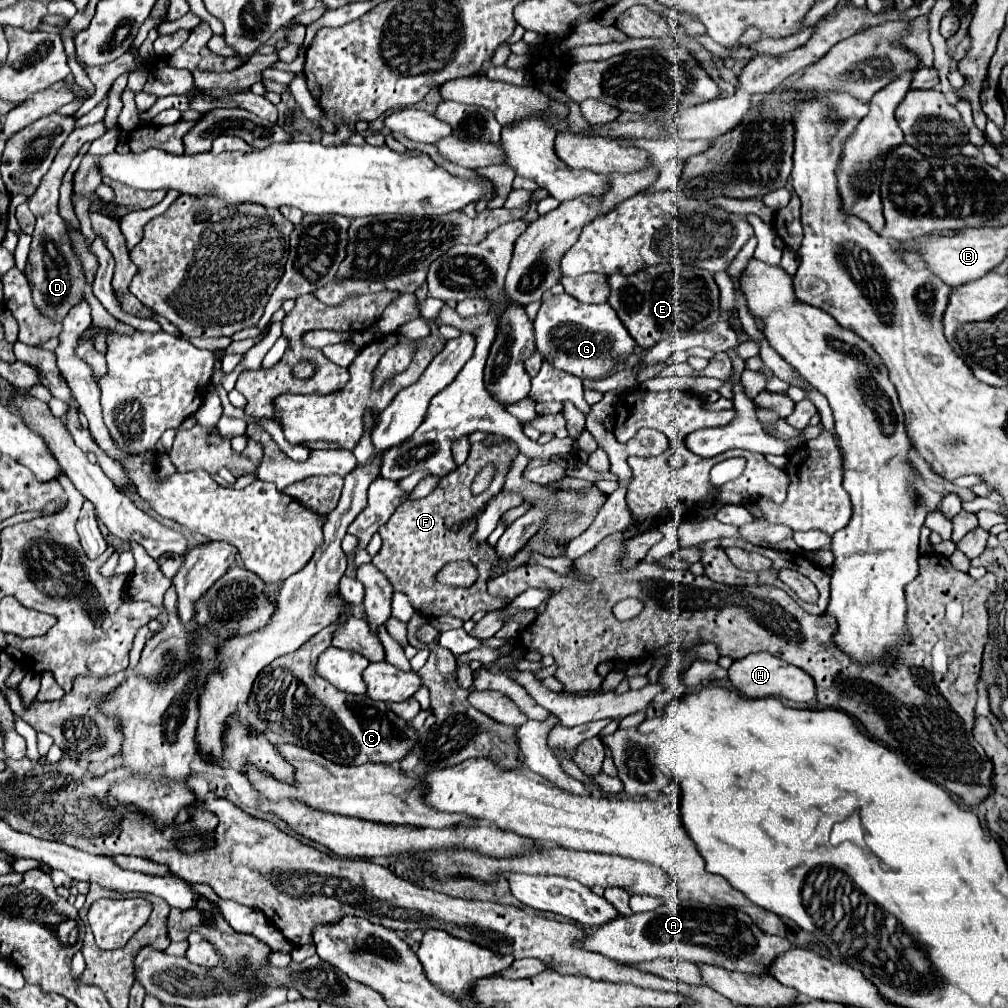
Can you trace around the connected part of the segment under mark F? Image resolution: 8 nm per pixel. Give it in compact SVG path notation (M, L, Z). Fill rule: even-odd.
M474 442L468 454L468 460L462 466L442 476L438 486L426 498L407 500L401 504L390 516L388 524L384 524L378 530L382 536L382 548L372 558L372 564L392 582L394 590L404 592L410 604L414 606L414 610L422 612L426 618L456 616L462 620L470 620L470 616L478 610L490 612L504 606L504 600L496 600L488 596L486 592L488 568L492 566L492 560L496 560L494 548L488 546L486 542L472 544L468 536L474 532L476 524L474 522L464 524L464 518L480 514L480 508L484 508L486 502L500 492L508 464L512 456L516 454L518 454L518 448L512 442L506 442L502 446L492 446L492 448L484 448L482 442ZM486 464L494 464L496 472L490 486L476 496L470 492L470 486ZM458 520L462 522L462 530L454 534L452 524L456 524ZM452 560L470 560L474 568L478 570L478 578L470 588L452 588L452 586L440 586L434 582L436 572Z

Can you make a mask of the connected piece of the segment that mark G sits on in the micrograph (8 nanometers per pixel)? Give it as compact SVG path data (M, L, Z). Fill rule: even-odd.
M566 292L560 296L550 294L542 300L534 318L534 332L538 352L556 368L580 378L598 378L610 372L616 362L624 360L636 346L610 304L582 304Z

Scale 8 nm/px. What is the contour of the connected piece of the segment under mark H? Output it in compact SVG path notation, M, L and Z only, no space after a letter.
M758 652L758 654L748 654L748 658L734 660L734 664L728 670L728 678L734 684L736 690L746 694L748 698L786 698L798 704L808 704L816 698L816 684L812 676L808 676L804 670L768 654L768 652Z

